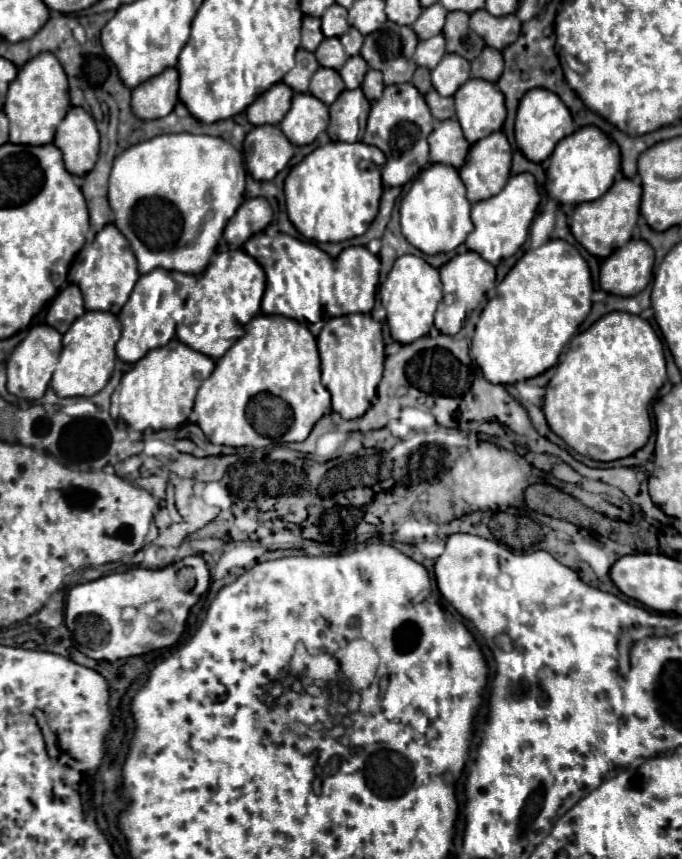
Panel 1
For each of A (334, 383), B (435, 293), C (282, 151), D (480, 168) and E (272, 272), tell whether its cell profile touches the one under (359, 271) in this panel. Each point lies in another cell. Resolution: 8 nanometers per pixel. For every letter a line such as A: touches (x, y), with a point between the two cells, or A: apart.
A: touches (358, 313)
B: touches (377, 292)
C: apart
D: apart
E: touches (320, 303)

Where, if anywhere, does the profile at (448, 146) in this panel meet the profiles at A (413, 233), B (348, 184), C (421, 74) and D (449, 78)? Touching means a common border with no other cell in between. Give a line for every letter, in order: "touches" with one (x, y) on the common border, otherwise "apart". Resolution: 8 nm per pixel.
A: touches (445, 163)
B: apart
C: apart
D: apart

